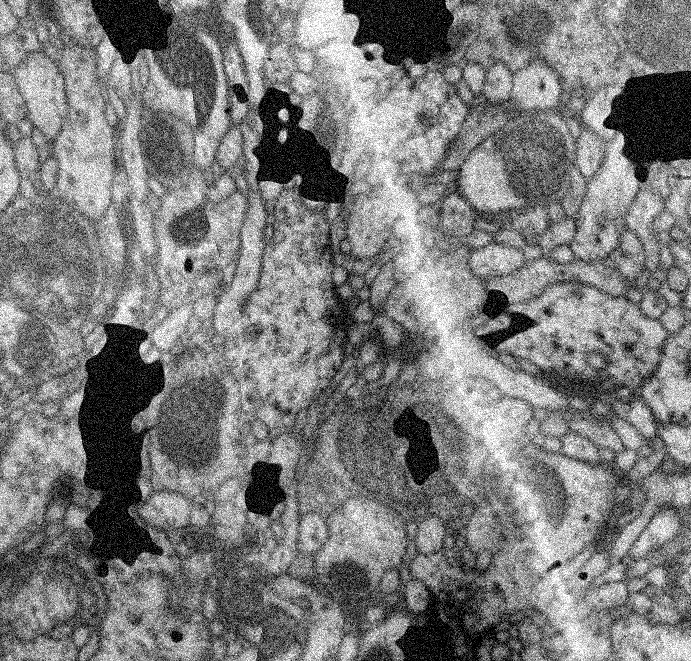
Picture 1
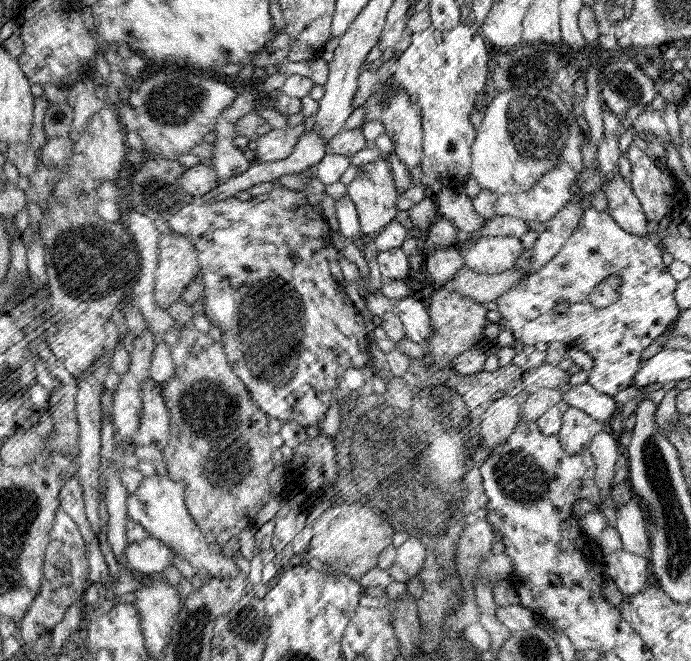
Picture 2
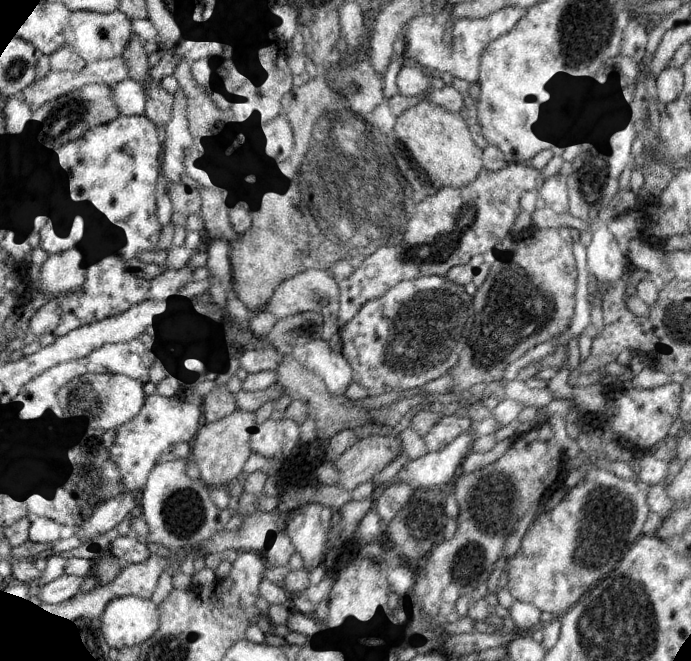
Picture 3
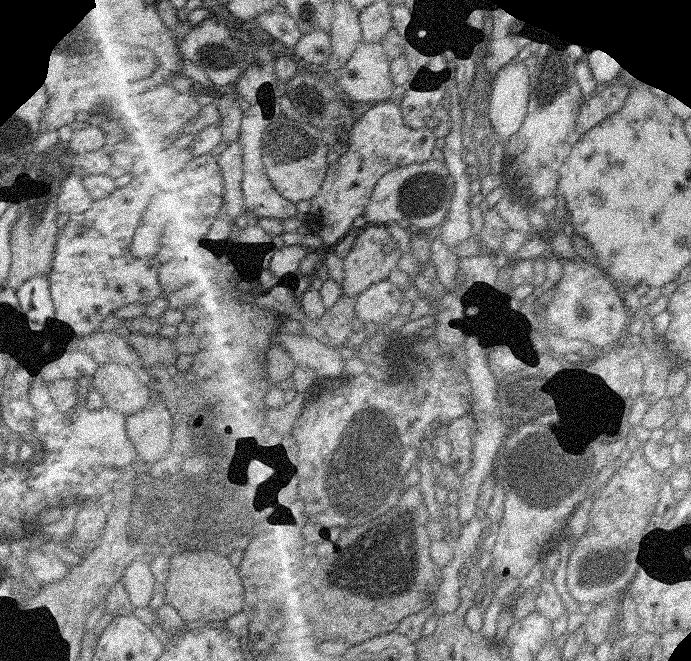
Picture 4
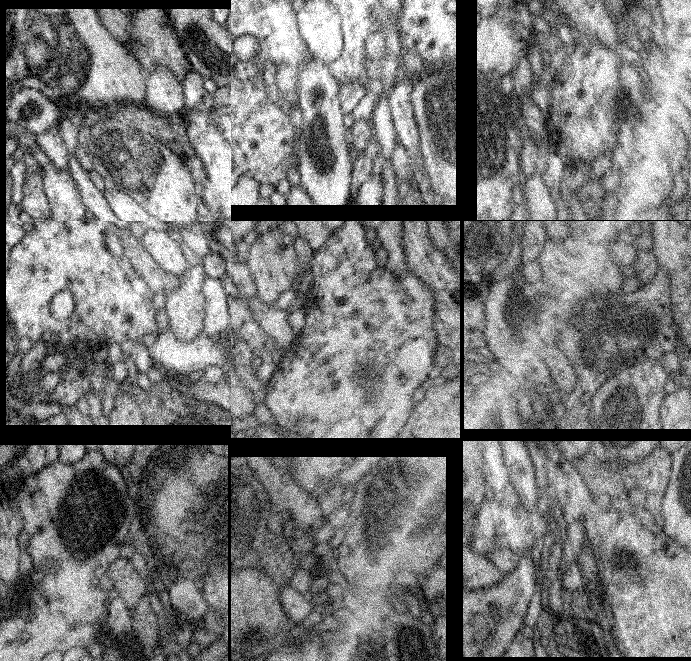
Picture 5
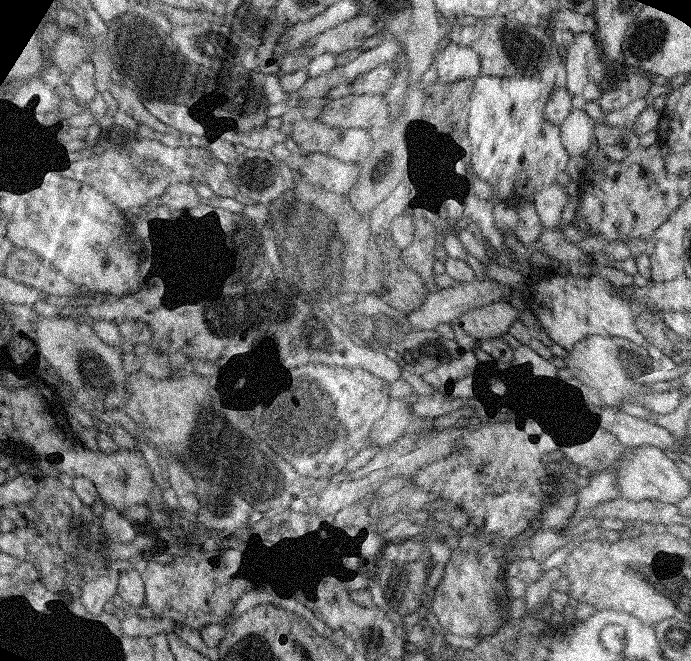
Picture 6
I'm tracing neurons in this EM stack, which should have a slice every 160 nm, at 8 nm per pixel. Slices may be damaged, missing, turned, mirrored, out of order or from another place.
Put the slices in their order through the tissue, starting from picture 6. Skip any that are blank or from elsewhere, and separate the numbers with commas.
6, 3, 4, 2, 5, 1

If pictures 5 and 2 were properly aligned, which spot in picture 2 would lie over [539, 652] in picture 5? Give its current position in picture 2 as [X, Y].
[100, 619]

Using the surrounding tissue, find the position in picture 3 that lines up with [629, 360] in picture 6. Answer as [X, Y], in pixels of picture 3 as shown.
[87, 402]

